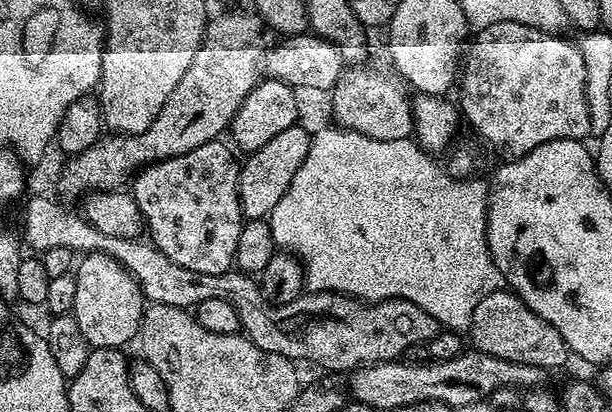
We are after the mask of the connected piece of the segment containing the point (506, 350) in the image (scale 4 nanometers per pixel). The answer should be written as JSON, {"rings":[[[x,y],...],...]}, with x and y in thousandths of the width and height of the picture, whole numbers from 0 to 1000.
{"rings":[[[825,699],[810,704],[804,716],[791,716],[771,755],[771,784],[765,818],[775,825],[773,845],[784,857],[796,857],[810,871],[827,871],[830,881],[850,881],[882,891],[894,900],[912,896],[928,869],[928,850],[915,803],[902,794],[876,755],[869,755],[848,723],[845,711]]]}

